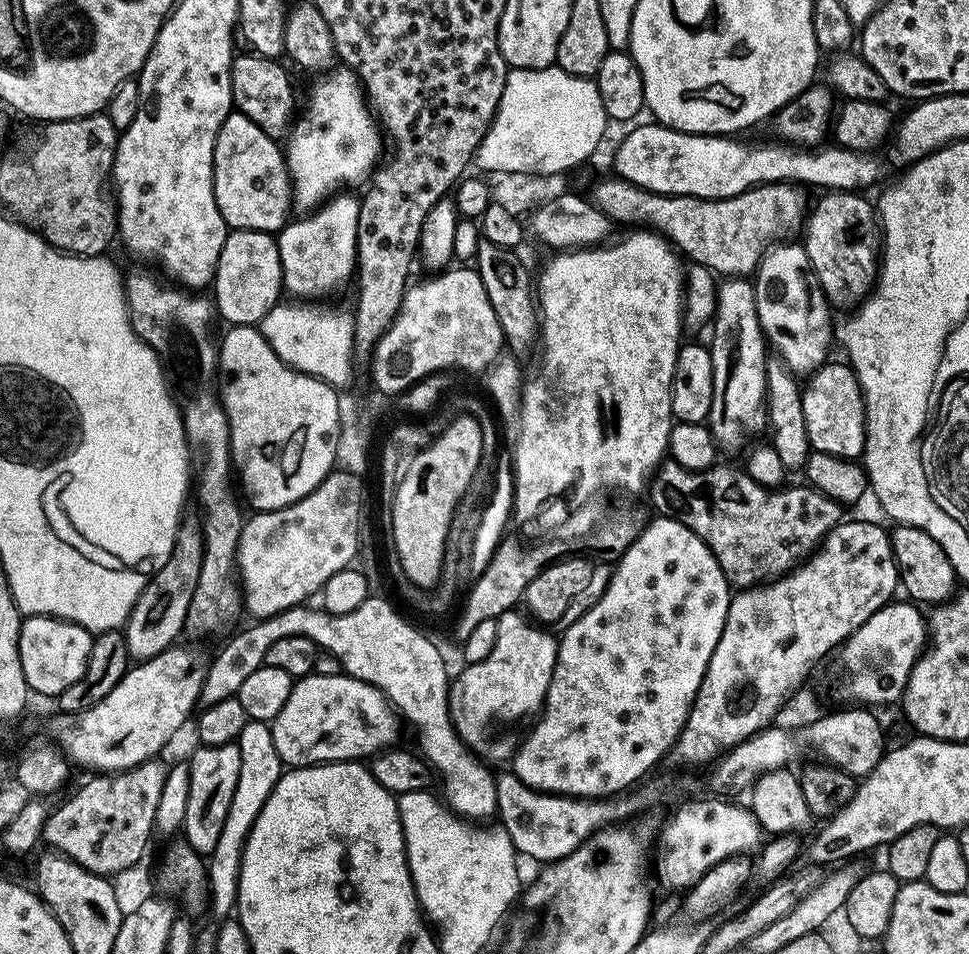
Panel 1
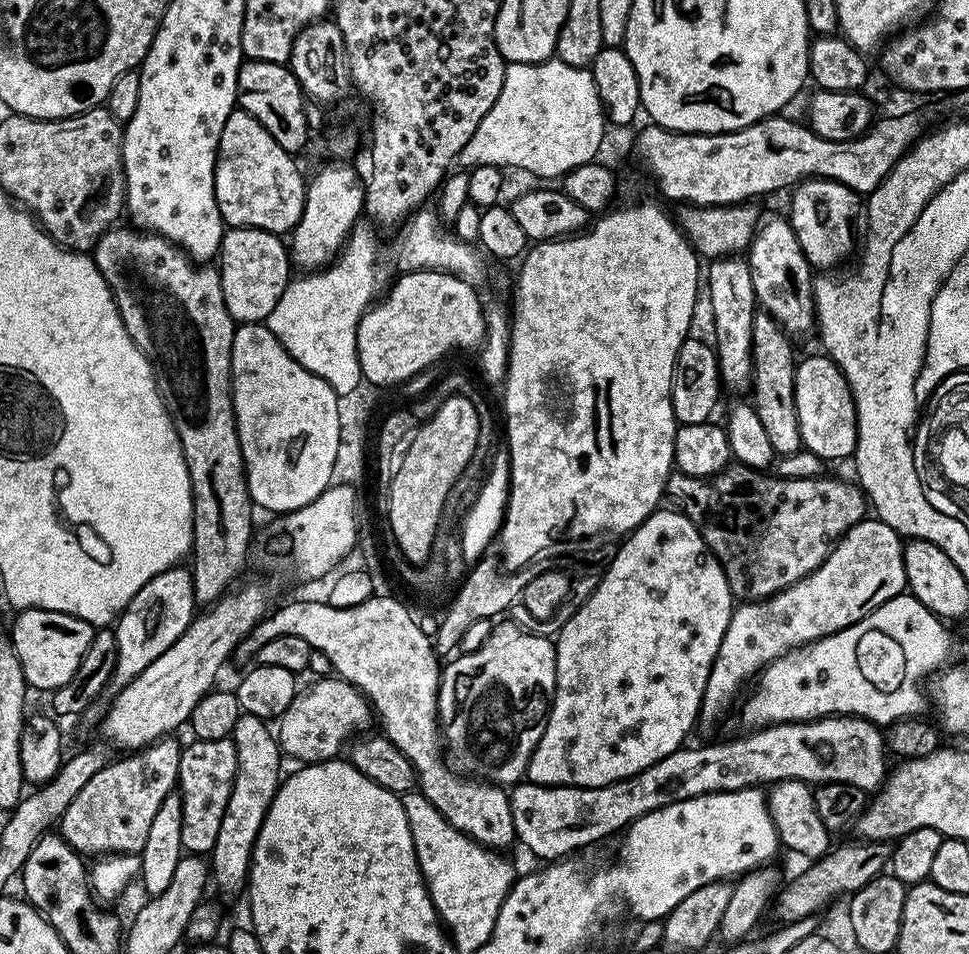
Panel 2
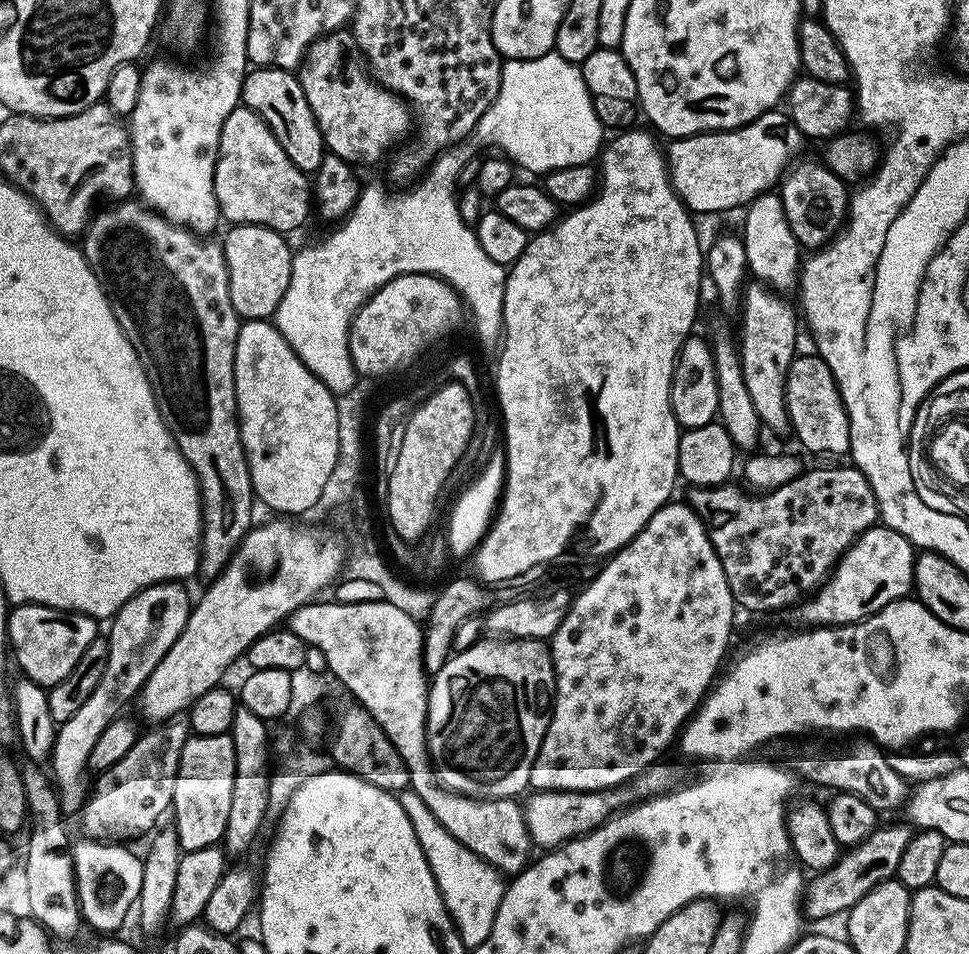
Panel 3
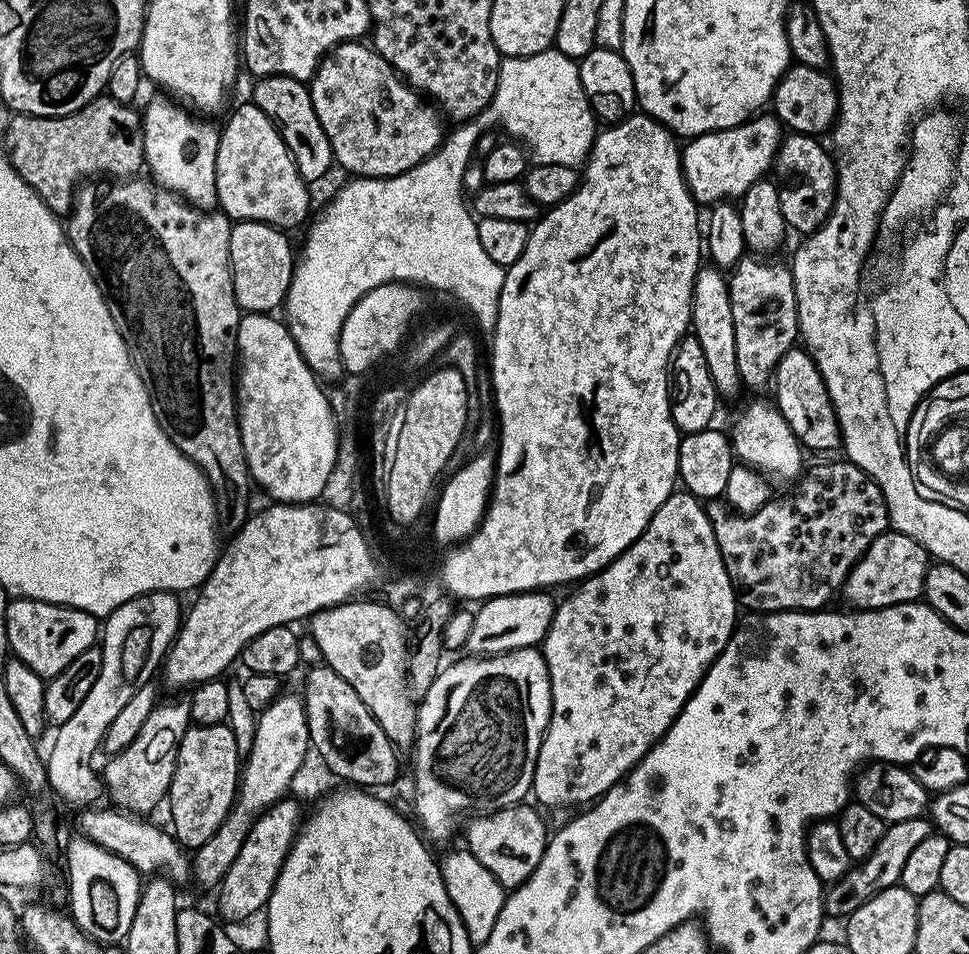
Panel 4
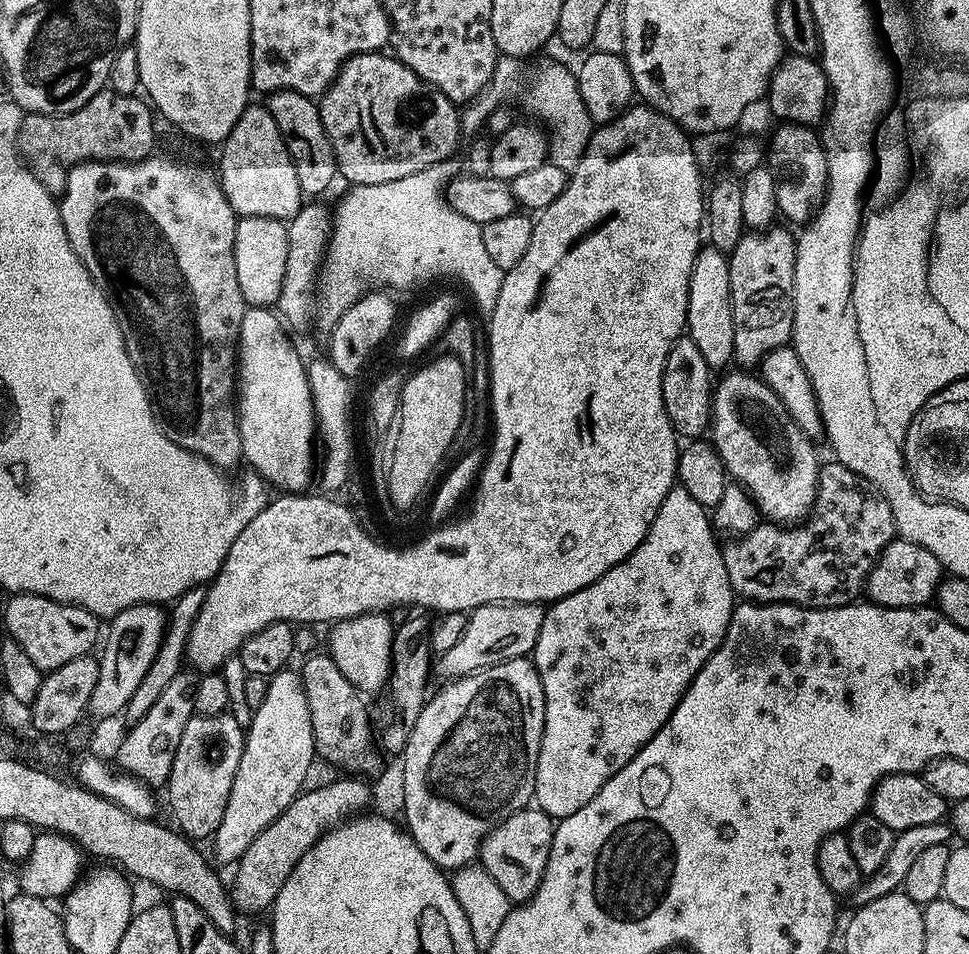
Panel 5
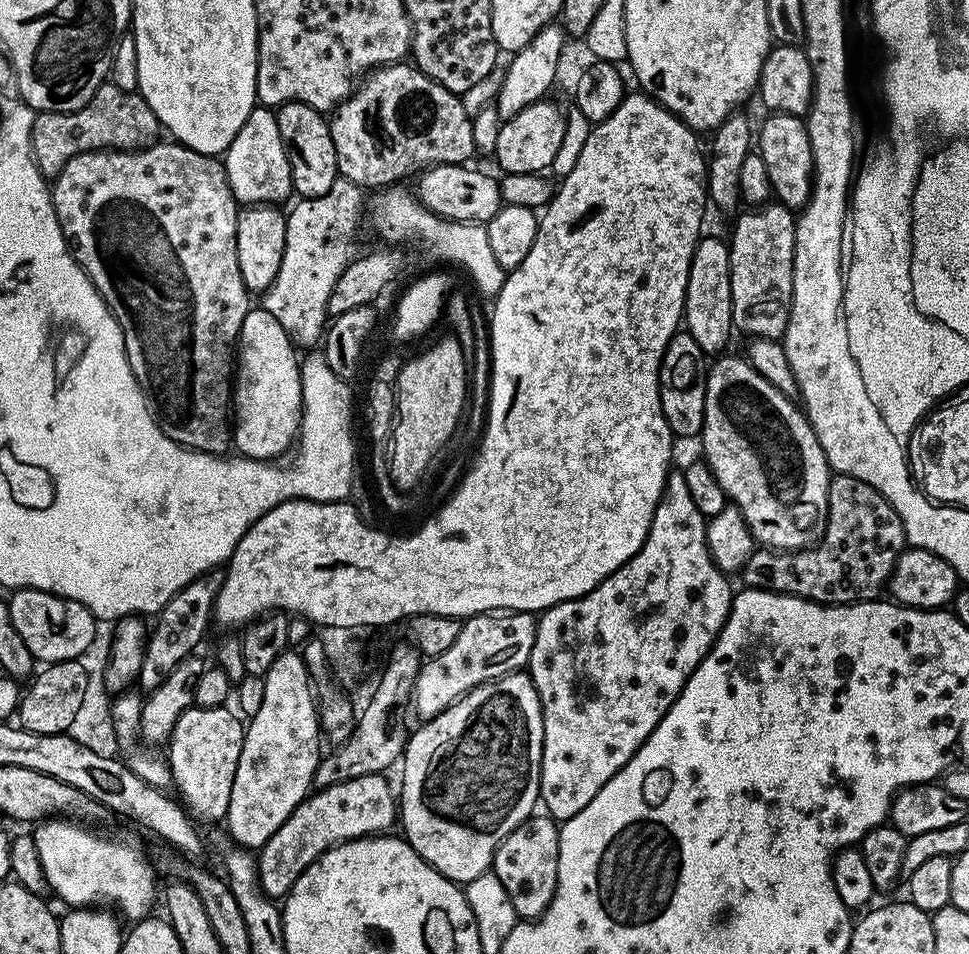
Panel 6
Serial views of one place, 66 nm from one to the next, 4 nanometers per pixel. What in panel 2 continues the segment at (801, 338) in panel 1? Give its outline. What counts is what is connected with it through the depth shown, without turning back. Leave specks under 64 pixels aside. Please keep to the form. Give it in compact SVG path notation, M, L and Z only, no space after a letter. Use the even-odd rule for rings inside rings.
M765 219L756 229L746 252L746 261L753 276L757 305L780 323L789 334L813 331L816 303L812 297L814 269L802 254L798 238L787 219Z

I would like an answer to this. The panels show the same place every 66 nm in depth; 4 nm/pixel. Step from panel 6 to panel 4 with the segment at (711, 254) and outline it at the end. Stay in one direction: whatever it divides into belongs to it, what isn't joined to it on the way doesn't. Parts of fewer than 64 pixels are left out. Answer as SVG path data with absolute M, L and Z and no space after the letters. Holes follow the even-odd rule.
M715 266L701 267L696 275L692 291L692 323L691 335L698 338L702 346L702 355L706 357L706 367L710 370L710 378L714 378L714 386L721 397L728 400L742 392L740 375L738 374L738 346L734 343L734 314L730 310L730 294L728 293L728 276Z

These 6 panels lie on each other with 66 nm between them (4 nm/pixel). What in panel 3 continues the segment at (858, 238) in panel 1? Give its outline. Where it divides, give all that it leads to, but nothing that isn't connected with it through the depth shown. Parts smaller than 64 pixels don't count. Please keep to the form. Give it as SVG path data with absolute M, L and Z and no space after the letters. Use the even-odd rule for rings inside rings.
M816 160L795 161L778 185L778 195L786 222L790 222L790 230L797 244L804 250L815 250L824 247L845 223L848 214L850 188L845 181L832 173L827 163Z

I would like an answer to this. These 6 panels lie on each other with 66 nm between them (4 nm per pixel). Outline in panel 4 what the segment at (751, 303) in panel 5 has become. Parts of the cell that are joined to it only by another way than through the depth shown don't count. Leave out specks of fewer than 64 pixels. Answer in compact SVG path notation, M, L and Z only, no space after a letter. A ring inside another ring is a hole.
M745 254L731 269L728 276L728 293L730 294L730 310L734 314L734 343L738 346L738 374L740 383L752 394L760 394L764 387L773 383L778 362L782 362L782 354L797 347L798 302L792 281L792 269L787 263L779 264L776 258L765 258L760 254Z

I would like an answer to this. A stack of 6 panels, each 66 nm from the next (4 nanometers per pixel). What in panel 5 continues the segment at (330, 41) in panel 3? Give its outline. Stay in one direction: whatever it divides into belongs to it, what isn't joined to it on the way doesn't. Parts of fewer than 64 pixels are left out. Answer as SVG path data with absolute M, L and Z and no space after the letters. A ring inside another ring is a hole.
M383 51L351 56L318 103L335 152L337 175L349 185L378 185L409 177L451 159L462 139L457 105L419 80L395 55Z

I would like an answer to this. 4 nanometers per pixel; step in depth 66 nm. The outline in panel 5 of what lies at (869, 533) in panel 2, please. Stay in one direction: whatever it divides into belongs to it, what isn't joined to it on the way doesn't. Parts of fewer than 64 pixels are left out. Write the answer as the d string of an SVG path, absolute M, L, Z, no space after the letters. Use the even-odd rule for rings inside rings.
M893 538L868 575L866 596L883 608L918 608L933 603L942 579L942 566L930 550L903 538Z

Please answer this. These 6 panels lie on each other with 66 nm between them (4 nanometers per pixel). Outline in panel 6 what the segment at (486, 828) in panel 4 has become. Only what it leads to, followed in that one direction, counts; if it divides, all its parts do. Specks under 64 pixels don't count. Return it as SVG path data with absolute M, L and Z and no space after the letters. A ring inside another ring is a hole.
M533 814L510 830L492 859L491 875L498 877L520 920L534 920L542 915L556 896L558 878L558 842L560 824L547 814Z

